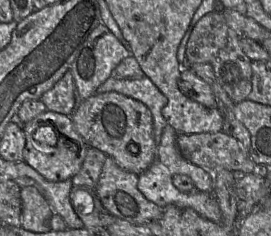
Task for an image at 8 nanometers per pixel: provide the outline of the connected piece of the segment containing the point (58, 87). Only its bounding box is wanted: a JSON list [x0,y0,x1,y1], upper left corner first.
[40,70,77,116]

